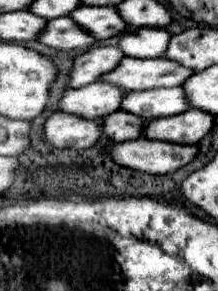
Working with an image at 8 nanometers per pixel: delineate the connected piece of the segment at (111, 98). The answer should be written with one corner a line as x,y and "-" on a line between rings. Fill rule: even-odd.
97,81
81,89
69,89
63,95
59,109
87,119
103,119
109,113
115,113
121,109
121,101
125,99
125,95
127,91
123,91
121,87
113,83

